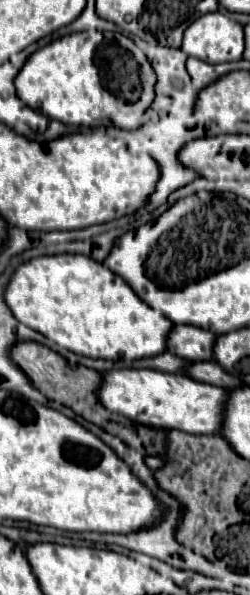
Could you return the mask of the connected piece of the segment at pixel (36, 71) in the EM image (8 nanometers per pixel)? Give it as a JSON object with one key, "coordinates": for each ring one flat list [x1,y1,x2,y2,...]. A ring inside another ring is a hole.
{"coordinates":[[87,30,65,36,31,54,17,74,17,96,31,110,61,124,113,124,135,130,141,126,141,116,149,108,155,92,151,68,143,52,127,36]]}

